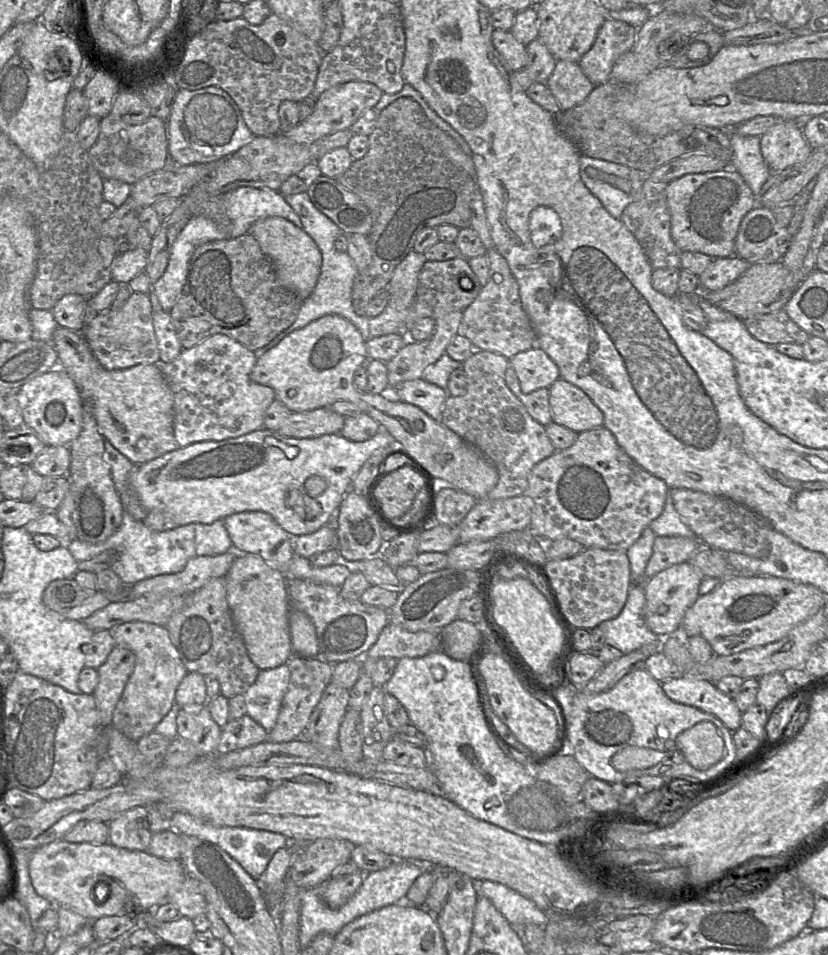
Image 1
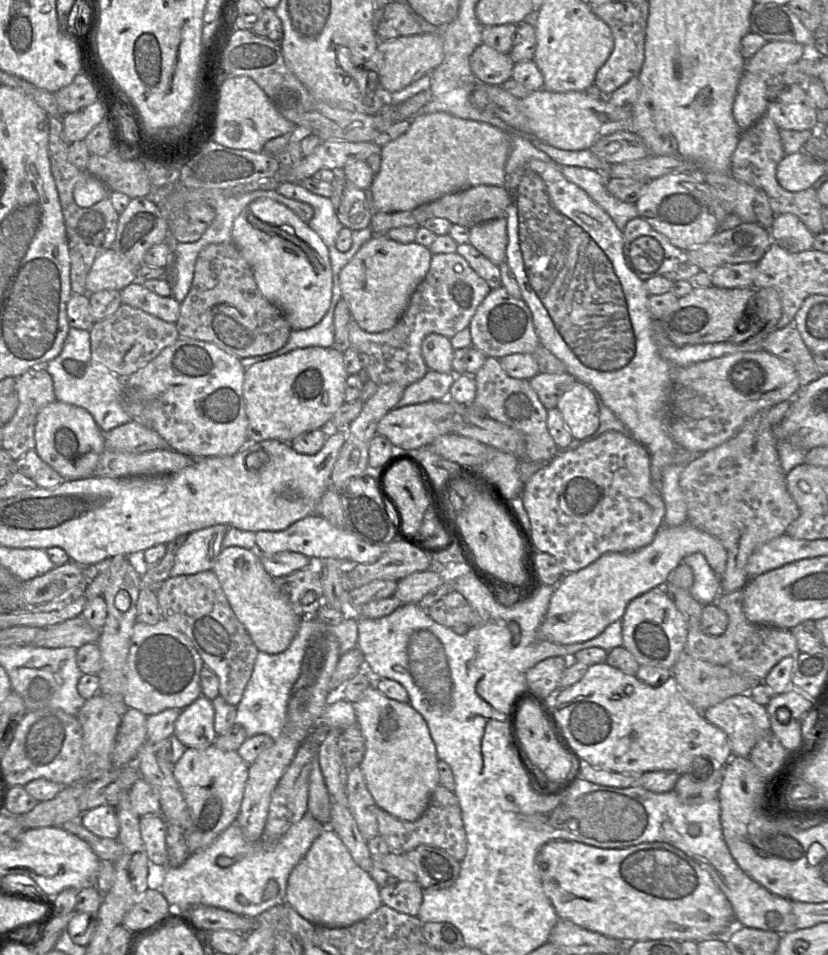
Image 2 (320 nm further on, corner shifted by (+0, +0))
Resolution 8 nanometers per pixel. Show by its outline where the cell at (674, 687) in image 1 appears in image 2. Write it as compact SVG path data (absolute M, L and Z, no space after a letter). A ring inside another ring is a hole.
M748 693L729 697L703 712L704 718L727 735L732 757L748 757L757 742L771 733L766 706L756 703Z

